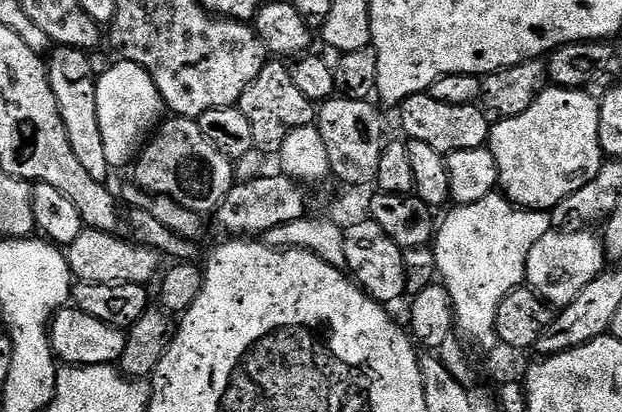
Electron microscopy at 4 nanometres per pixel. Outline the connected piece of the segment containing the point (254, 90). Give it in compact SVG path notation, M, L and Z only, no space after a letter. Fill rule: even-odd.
M279 59L268 60L261 75L257 75L257 79L253 79L249 87L245 87L237 108L245 115L245 119L249 119L253 127L255 149L264 155L278 154L289 131L297 131L297 127L312 124L317 117L316 102L310 101L297 88L297 83L293 83L290 68Z

